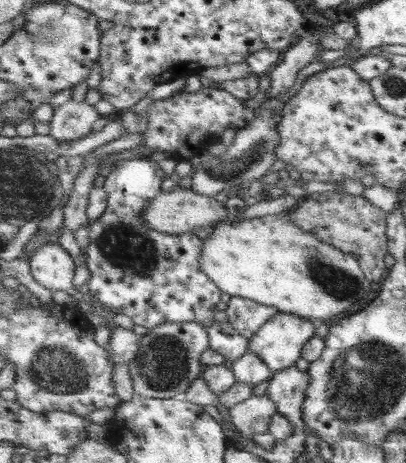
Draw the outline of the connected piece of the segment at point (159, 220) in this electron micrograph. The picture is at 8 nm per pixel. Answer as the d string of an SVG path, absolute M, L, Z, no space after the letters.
M179 186L171 192L161 191L155 198L152 198L142 218L151 228L168 234L191 234L193 229L201 229L204 226L213 227L221 221L231 219L224 202L215 200L213 196L194 192L191 188L184 189Z

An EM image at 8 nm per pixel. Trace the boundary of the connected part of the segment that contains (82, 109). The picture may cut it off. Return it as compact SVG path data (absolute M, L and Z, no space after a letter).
M70 100L54 108L50 132L58 141L71 142L95 133L93 124L100 114L89 102Z

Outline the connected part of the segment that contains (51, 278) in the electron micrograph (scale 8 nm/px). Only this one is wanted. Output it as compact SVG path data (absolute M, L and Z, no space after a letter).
M55 241L37 249L29 264L34 280L51 292L67 290L73 296L79 294L73 286L75 260Z

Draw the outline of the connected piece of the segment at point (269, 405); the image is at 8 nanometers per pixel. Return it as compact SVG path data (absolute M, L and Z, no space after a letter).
M267 394L252 396L228 410L230 422L245 437L268 434L272 416L278 413L276 402Z

